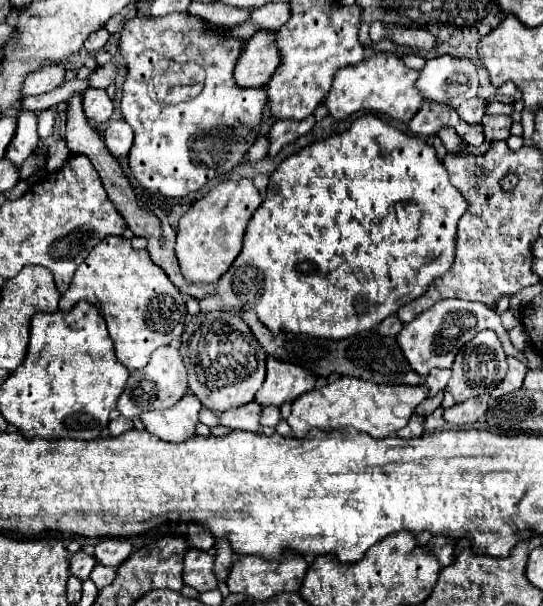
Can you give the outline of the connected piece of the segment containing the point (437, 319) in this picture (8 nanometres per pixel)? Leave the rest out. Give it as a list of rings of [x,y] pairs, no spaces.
[[[440,300],[432,308],[428,308],[424,314],[416,316],[410,324],[404,324],[402,332],[396,336],[408,364],[412,370],[420,376],[428,376],[432,368],[452,368],[454,356],[458,354],[460,346],[470,342],[480,330],[494,330],[502,343],[507,355],[518,358],[524,365],[527,360],[521,351],[512,345],[508,332],[504,330],[500,322],[500,314],[496,310],[490,310],[488,306],[480,302],[466,302],[466,300]]]

